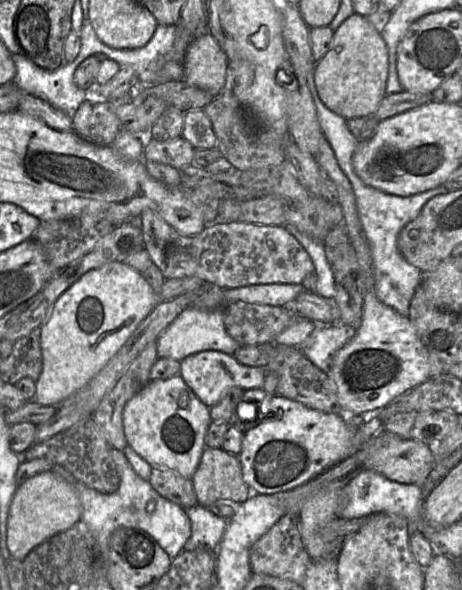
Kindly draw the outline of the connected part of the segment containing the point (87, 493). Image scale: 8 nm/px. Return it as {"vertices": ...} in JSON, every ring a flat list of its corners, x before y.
{"vertices":[[112,448,111,453,120,476,119,488,114,493,104,494,80,481,76,482,74,487,82,507,80,521,90,529,103,557,107,557,108,542,112,532,119,527,129,527,150,534,168,556,174,559,184,550,184,545,191,536,189,517,182,507,162,497,149,481,138,476,122,451]]}

